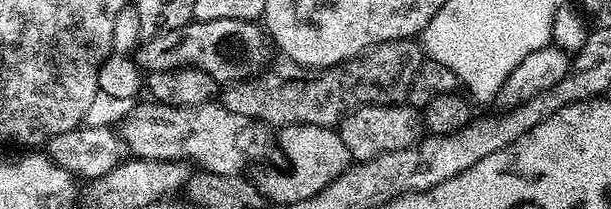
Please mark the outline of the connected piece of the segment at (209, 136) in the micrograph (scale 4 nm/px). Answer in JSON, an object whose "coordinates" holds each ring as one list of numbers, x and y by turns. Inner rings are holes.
{"coordinates":[[146,100,143,106,135,105,124,119,123,135,128,141,128,150,135,158,152,158,158,160,180,158,199,162,198,166,218,174,239,174,246,172,250,162,262,162,265,158,274,158,280,154,276,134,267,123,240,116,227,106,217,101,205,102,202,106,165,106,163,102]]}

